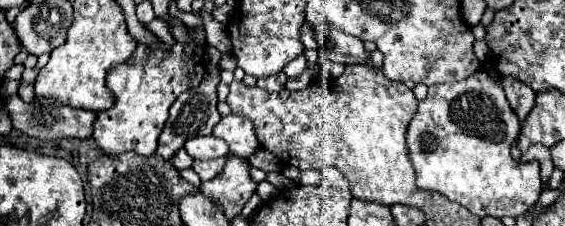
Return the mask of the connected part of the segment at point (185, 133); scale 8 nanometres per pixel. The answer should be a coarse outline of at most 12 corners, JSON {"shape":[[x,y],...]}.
{"shape":[[219,57],[201,85],[169,109],[157,153],[171,159],[187,139],[211,135],[217,115]]}

